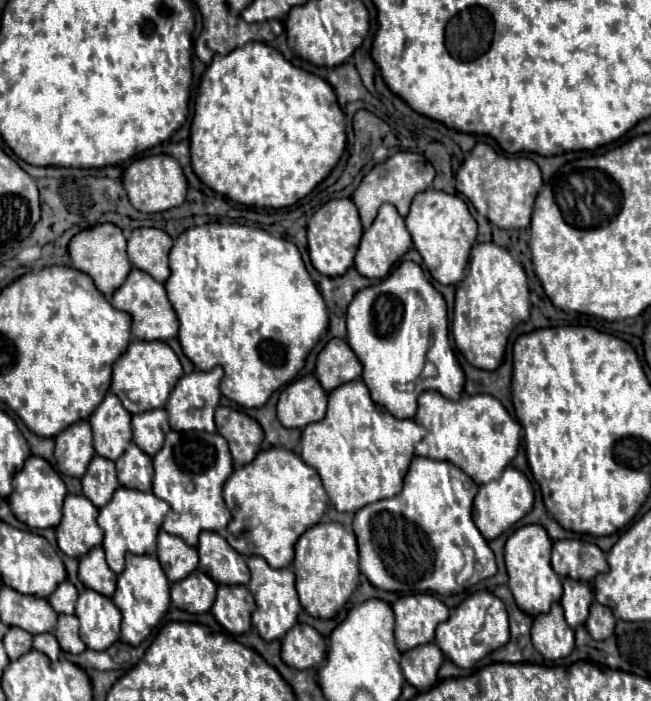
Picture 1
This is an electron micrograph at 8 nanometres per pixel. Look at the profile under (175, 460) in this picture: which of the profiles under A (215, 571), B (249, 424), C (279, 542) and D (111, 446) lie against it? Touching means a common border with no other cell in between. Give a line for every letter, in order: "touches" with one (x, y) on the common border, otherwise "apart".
A: touches (206, 530)
B: touches (228, 447)
C: touches (224, 500)
D: apart

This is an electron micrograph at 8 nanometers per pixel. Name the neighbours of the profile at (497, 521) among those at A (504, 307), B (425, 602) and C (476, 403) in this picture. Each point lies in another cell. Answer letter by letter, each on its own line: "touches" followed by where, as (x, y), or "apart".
A: apart
B: apart
C: touches (496, 478)

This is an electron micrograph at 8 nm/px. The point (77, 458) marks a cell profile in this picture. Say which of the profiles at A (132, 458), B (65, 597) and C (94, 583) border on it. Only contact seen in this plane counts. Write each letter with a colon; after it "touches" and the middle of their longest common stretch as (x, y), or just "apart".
A: apart
B: apart
C: apart

